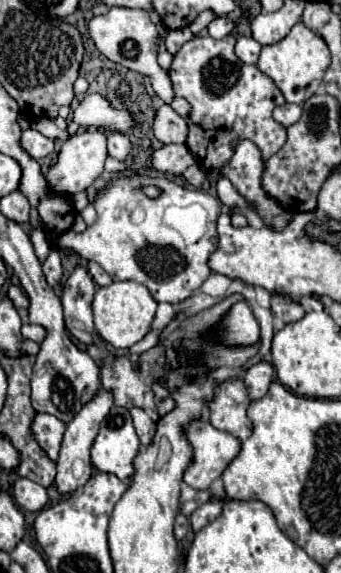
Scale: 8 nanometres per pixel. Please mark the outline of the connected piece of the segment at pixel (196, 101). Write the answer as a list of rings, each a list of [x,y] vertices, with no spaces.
[[[232,34],[220,40],[202,36],[192,38],[174,54],[174,62],[168,72],[176,96],[186,98],[192,106],[186,144],[206,172],[212,172],[214,168],[222,170],[234,152],[236,140],[240,138],[256,142],[264,160],[274,156],[286,142],[286,128],[272,118],[272,110],[286,102],[282,92],[256,66],[248,66],[238,60],[234,44],[236,38]]]

